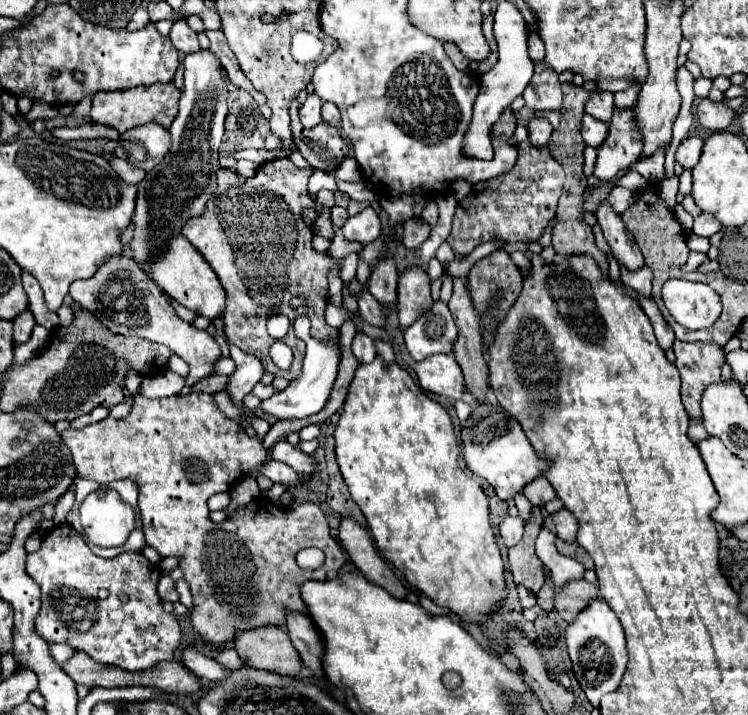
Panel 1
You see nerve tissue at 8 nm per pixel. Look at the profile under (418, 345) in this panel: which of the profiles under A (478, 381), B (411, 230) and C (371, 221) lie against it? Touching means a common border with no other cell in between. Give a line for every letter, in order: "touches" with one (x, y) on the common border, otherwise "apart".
A: touches (454, 324)
B: apart
C: apart

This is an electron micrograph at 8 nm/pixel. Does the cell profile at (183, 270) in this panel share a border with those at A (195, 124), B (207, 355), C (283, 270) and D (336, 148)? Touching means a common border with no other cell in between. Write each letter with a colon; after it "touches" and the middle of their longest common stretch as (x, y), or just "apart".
A: touches (166, 251)
B: touches (156, 283)
C: touches (211, 269)
D: apart

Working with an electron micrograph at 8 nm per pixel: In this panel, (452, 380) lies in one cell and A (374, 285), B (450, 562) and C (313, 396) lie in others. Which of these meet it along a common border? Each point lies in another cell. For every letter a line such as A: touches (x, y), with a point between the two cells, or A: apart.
A: apart
B: touches (420, 386)
C: apart

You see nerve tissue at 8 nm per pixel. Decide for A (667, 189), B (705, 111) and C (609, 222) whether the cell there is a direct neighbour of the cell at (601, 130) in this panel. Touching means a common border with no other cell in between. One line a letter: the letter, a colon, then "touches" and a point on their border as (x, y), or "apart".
A: apart
B: apart
C: apart

